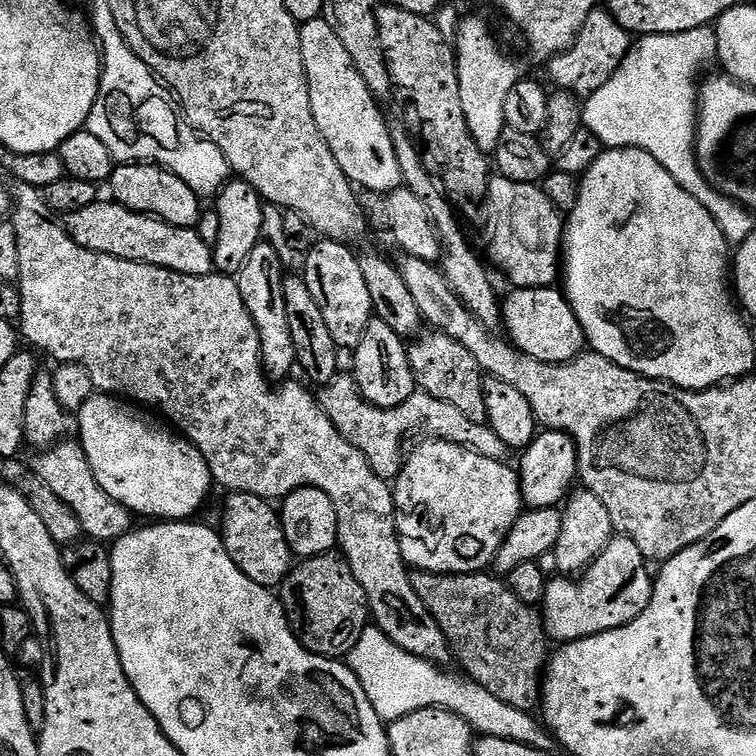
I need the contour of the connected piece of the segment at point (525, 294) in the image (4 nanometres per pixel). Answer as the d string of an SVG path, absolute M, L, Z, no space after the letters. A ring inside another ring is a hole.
M559 287L517 288L509 293L502 300L502 328L518 351L547 364L565 364L585 351L582 326Z

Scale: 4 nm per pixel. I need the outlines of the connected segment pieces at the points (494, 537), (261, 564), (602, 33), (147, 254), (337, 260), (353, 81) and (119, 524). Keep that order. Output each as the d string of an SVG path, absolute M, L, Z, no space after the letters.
M428 438L417 443L394 481L398 535L404 563L422 572L442 574L485 571L495 561L505 538L526 508L517 469L510 465L502 460L486 458L472 448L463 448L454 442Z
M230 492L226 499L224 521L218 524L218 531L224 537L226 554L234 558L234 566L238 566L250 582L258 582L258 586L263 588L279 589L294 567L294 553L286 542L279 511L269 501L254 494Z
M595 8L586 18L582 30L579 31L571 47L549 61L550 76L561 91L570 92L578 98L590 97L595 90L610 80L631 45L631 33L618 26L607 9Z
M97 202L85 206L83 210L74 210L74 214L66 217L70 238L74 238L78 246L98 254L110 254L114 258L133 260L139 264L153 264L191 276L213 275L213 245L202 242L195 228L179 228L154 216L140 216L126 210L121 204L107 203Z
M317 239L316 244L303 257L302 275L310 294L318 302L318 310L322 310L322 319L334 337L337 349L354 350L358 342L362 342L362 334L366 334L366 326L374 318L370 293L362 274L360 256L349 245L340 244L337 240Z
M323 18L306 20L300 24L300 41L302 42L302 62L310 86L310 110L314 110L314 122L318 122L318 130L326 146L330 146L346 178L352 181L357 189L365 188L368 192L387 194L401 187L400 167L398 154L394 150L392 141L392 128L384 121L384 116L376 105L379 104L377 97L373 96L370 86L366 86L362 74L358 74L358 69L354 67L350 53L342 47L338 34L330 30L330 26Z
M69 438L53 444L51 448L41 451L36 461L31 461L30 466L50 486L55 497L70 506L78 522L81 524L83 535L87 539L95 540L105 546L121 540L127 532L133 531L134 513L122 502L114 502L102 486L98 486L98 478L94 478L94 470L84 453L84 447L79 439Z

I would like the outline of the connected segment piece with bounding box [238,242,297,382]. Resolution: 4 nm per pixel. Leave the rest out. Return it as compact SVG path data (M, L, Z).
M261 242L254 246L254 254L246 258L246 266L238 273L238 283L242 290L242 302L246 302L246 310L250 310L250 318L254 318L254 326L258 332L260 357L264 363L265 373L273 381L284 382L297 367L294 354L294 342L290 335L290 325L286 319L286 294L282 294L286 269L280 261L281 249Z

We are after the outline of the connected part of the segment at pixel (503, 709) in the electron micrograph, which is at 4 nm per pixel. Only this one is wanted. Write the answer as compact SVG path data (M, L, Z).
M369 626L362 630L358 642L354 642L348 651L346 663L358 682L362 682L362 690L366 690L366 698L370 706L374 706L380 720L391 722L406 718L406 714L414 714L414 710L441 708L461 716L473 733L480 736L506 738L546 754L557 751L555 736L537 717L535 720L532 712L523 712L518 710L518 706L502 702L502 698L494 698L490 690L478 686L478 682L463 674L455 676L452 672L444 672L448 670L441 665L402 650L380 628Z

